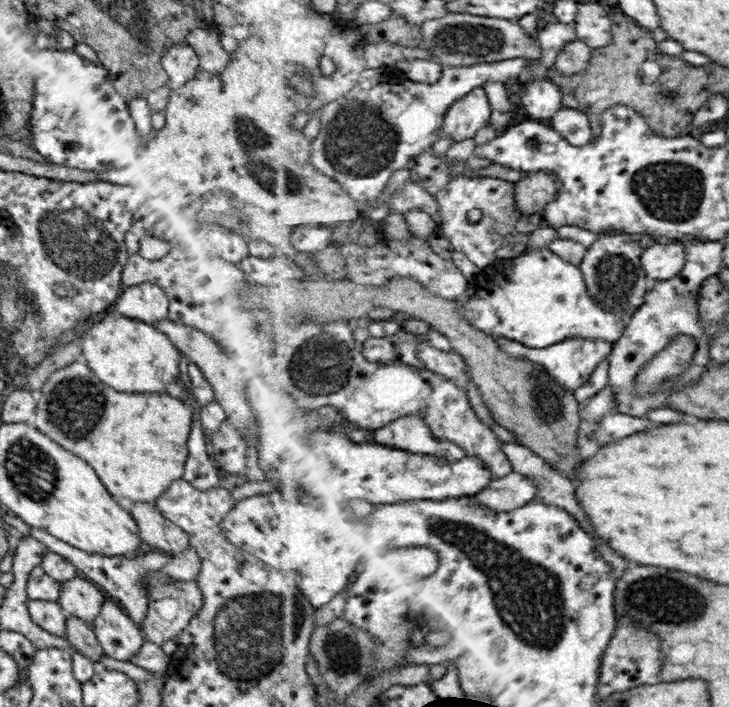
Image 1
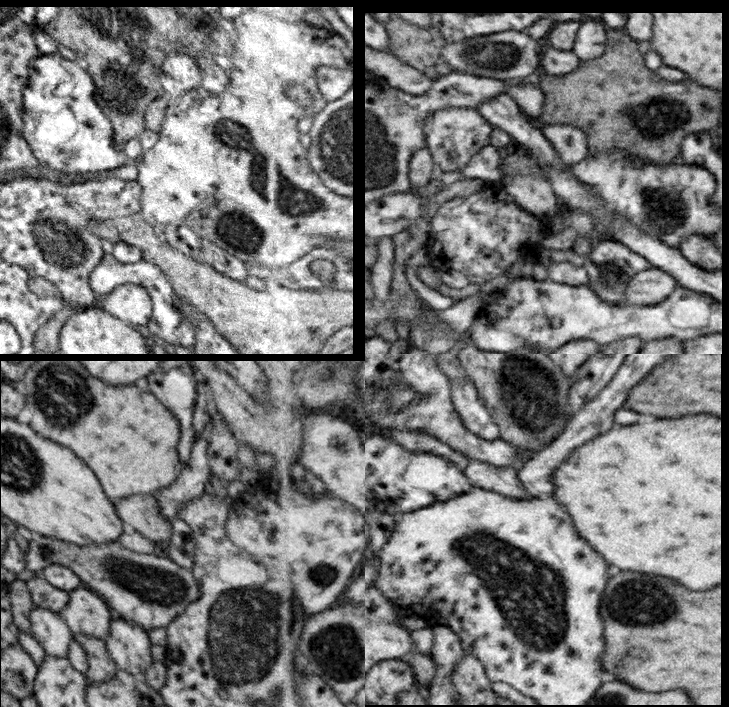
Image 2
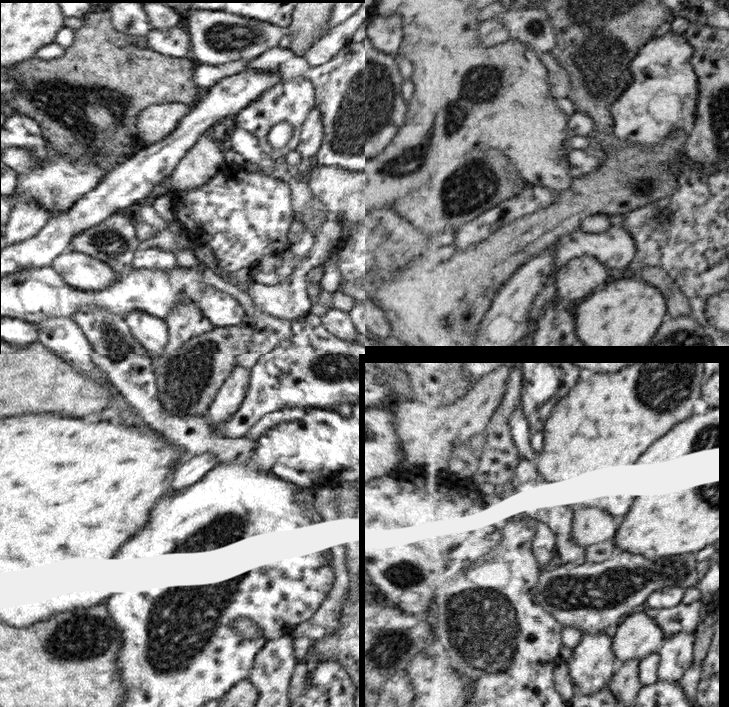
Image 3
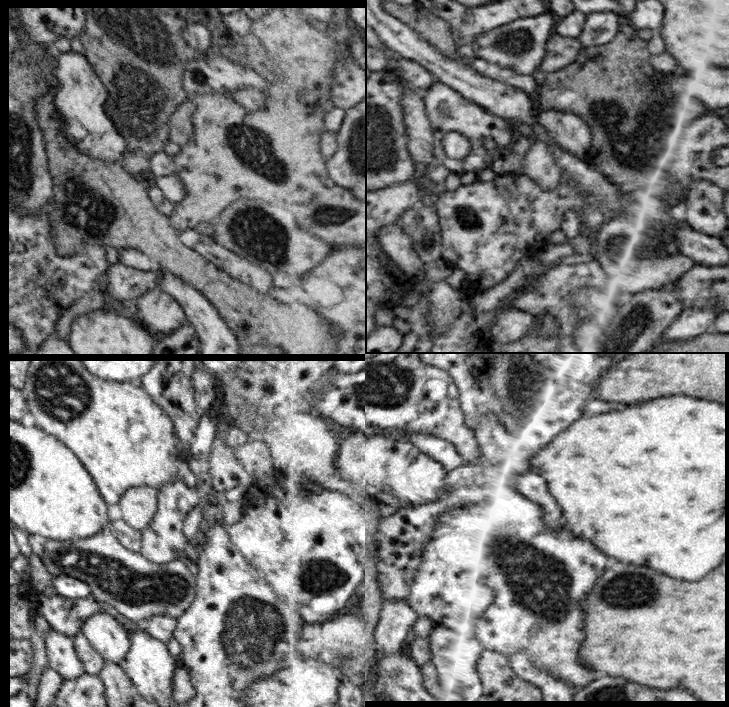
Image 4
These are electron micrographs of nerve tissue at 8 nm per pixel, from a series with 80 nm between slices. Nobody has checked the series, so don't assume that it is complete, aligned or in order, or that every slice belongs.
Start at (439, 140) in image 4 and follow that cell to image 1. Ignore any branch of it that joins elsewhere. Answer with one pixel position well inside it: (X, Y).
(465, 118)

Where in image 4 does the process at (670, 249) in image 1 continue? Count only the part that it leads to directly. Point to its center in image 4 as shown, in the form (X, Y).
(630, 276)

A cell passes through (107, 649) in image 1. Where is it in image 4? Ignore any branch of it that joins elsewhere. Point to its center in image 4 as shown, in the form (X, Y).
(147, 664)

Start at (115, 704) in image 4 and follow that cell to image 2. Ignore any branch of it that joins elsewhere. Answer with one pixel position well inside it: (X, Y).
(101, 669)

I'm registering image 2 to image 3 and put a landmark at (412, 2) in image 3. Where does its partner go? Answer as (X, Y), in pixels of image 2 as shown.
(304, 54)

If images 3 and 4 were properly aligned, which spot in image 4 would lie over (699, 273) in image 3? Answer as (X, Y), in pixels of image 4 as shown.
(41, 307)

